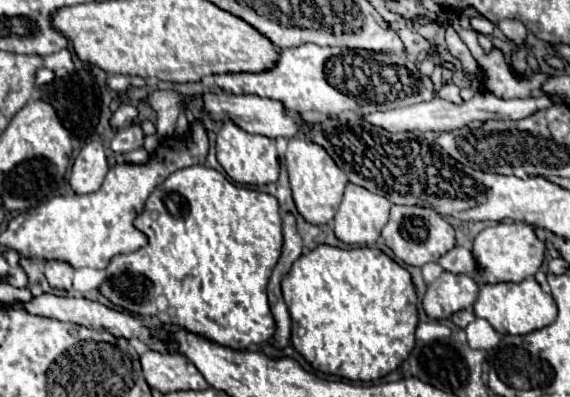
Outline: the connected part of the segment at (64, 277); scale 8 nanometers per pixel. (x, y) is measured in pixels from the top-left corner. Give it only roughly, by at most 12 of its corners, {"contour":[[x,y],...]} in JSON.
{"contour":[[47,262],[45,278],[51,288],[69,292],[73,268]]}

